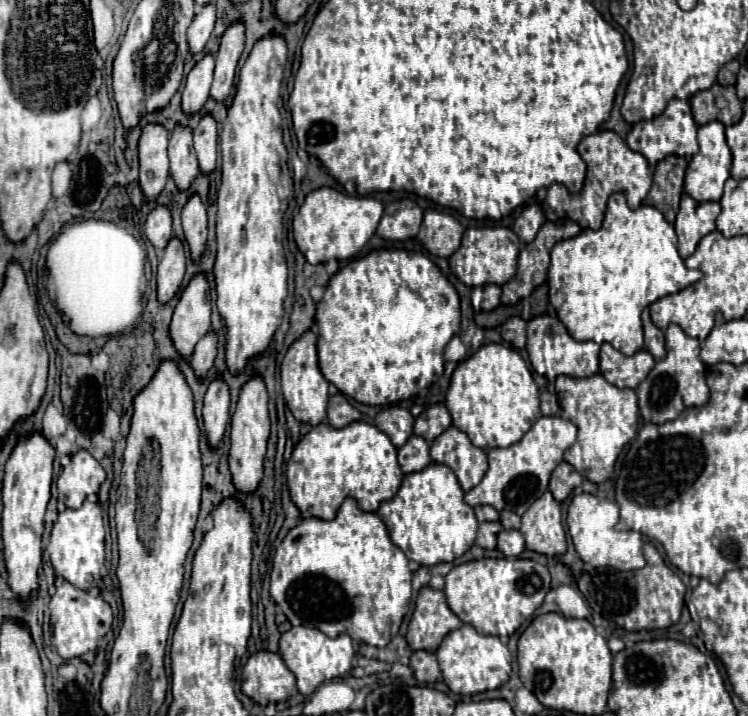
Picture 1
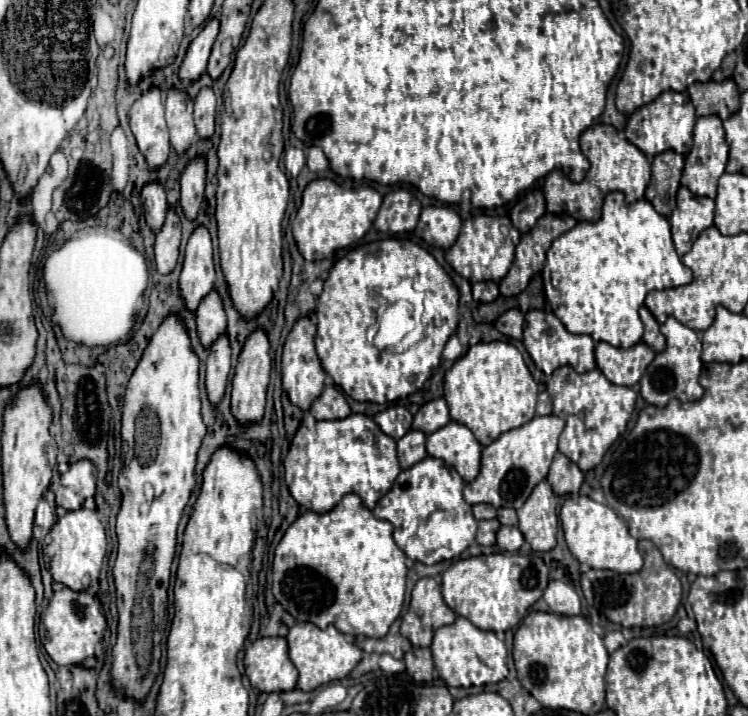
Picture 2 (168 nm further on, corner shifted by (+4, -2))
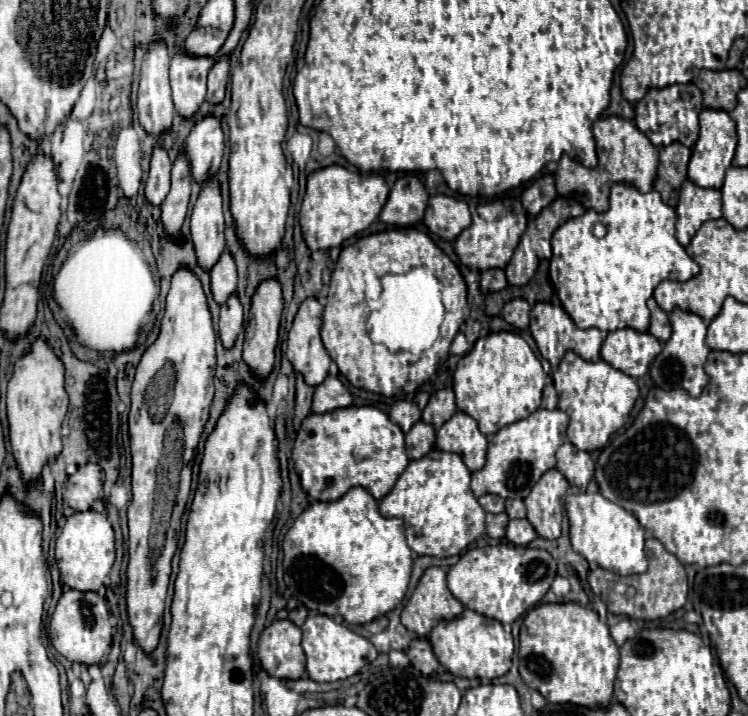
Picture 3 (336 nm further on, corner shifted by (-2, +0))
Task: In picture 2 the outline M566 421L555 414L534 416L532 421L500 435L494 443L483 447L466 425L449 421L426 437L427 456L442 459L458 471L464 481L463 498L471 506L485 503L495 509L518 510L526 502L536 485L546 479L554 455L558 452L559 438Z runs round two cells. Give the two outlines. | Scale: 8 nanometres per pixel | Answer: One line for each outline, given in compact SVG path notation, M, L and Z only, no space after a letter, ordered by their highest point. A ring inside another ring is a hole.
M555 414L534 416L532 421L500 435L494 443L483 447L481 468L472 483L465 484L463 498L471 506L485 503L495 509L518 510L526 502L536 485L546 479L554 455L558 452L559 438L566 421Z
M454 420L426 437L427 456L442 459L456 469L464 484L478 477L482 450L483 445L478 443L472 431Z

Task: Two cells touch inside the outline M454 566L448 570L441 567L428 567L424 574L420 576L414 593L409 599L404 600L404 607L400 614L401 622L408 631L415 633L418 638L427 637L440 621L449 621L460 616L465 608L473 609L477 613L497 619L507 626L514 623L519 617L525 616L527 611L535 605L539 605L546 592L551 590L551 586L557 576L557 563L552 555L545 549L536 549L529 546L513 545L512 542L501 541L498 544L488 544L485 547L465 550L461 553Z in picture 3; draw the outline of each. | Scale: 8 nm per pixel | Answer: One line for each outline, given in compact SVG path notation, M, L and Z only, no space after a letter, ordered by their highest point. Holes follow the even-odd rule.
M501 541L465 550L454 566L446 570L448 590L464 608L497 619L507 626L539 605L557 576L557 563L545 549Z
M439 566L428 567L420 576L413 592L409 599L404 600L400 617L402 625L411 633L415 633L418 638L429 638L430 632L440 624L440 621L452 620L454 617L460 616L465 609L462 603L448 590L447 572Z

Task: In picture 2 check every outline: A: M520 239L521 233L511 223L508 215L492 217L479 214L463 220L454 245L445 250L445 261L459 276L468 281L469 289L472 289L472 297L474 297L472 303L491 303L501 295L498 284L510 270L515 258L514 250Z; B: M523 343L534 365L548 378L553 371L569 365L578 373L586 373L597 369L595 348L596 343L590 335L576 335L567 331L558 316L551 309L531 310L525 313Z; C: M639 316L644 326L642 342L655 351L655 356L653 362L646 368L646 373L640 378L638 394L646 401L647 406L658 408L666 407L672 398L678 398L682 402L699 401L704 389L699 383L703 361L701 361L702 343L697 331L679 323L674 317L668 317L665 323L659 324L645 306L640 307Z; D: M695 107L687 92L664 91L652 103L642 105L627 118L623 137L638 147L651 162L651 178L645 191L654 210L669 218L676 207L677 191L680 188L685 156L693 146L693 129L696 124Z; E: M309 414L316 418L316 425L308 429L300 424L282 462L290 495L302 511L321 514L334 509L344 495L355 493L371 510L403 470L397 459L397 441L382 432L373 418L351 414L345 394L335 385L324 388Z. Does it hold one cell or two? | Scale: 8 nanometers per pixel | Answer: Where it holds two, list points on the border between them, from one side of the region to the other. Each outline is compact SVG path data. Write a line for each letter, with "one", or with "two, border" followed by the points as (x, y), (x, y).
A: two, border (497, 284), (492, 279), (483, 279), (469, 285)
B: one
C: two, border (661, 324), (659, 328), (665, 338), (665, 347), (655, 354)
D: two, border (684, 156), (674, 150), (664, 150), (650, 159)
E: two, border (350, 413), (344, 418), (316, 420)

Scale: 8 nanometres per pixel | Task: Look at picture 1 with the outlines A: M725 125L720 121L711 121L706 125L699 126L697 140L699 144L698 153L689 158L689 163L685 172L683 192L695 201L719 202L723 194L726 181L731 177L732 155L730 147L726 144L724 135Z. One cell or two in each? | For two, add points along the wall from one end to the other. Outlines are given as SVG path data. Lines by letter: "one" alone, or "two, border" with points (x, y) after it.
A: one

